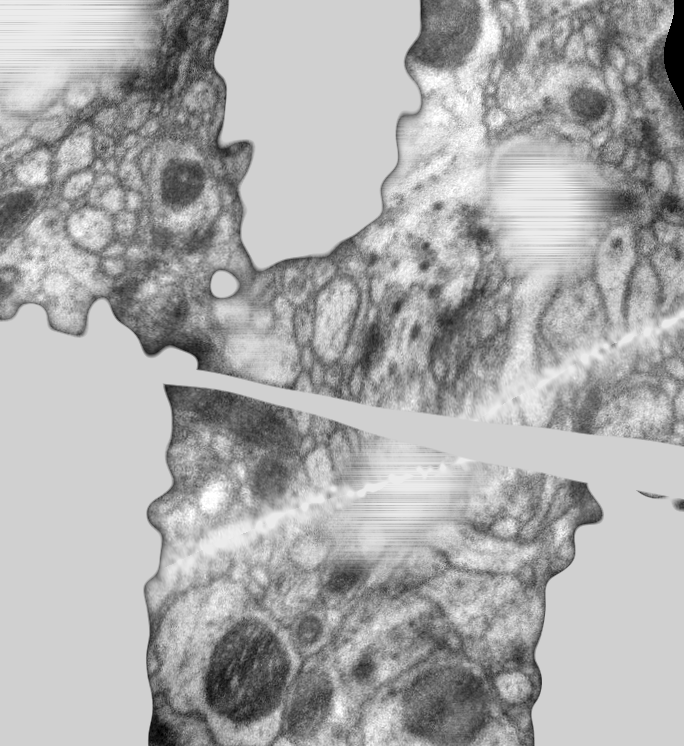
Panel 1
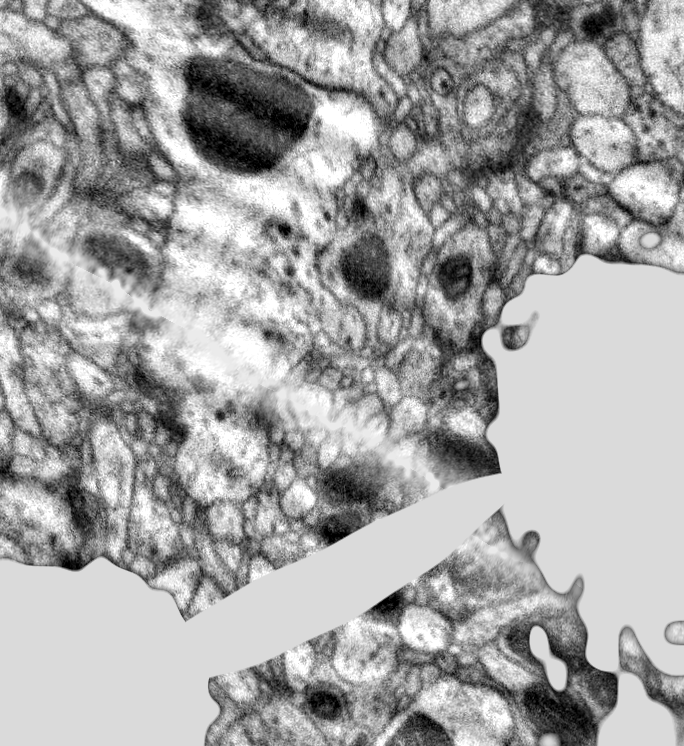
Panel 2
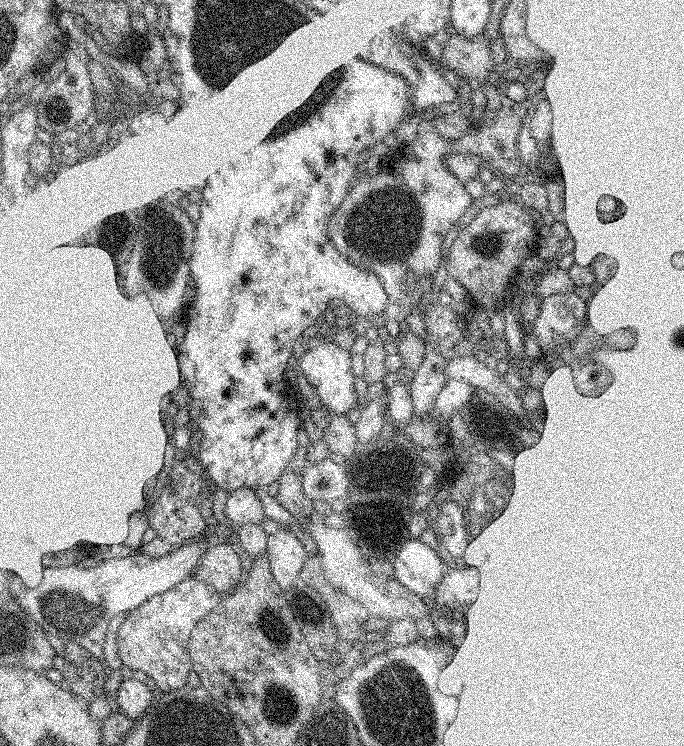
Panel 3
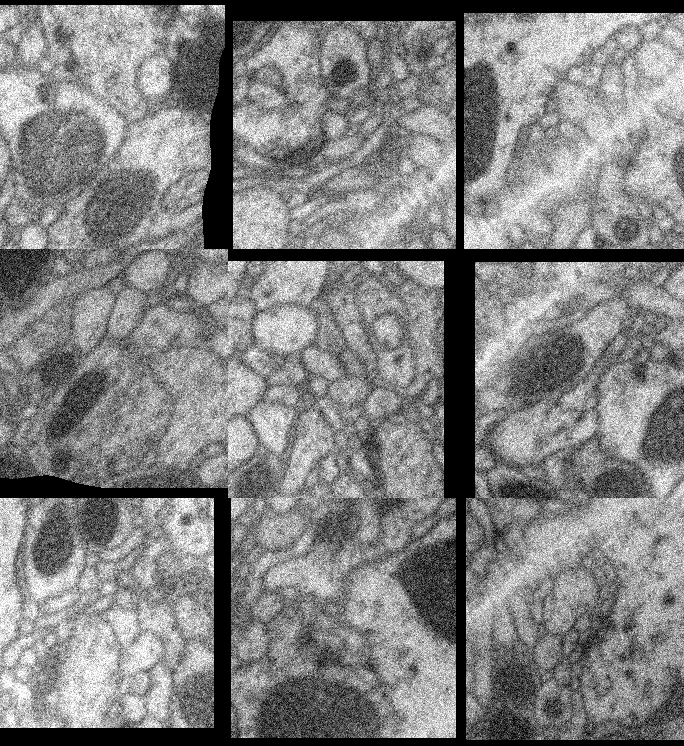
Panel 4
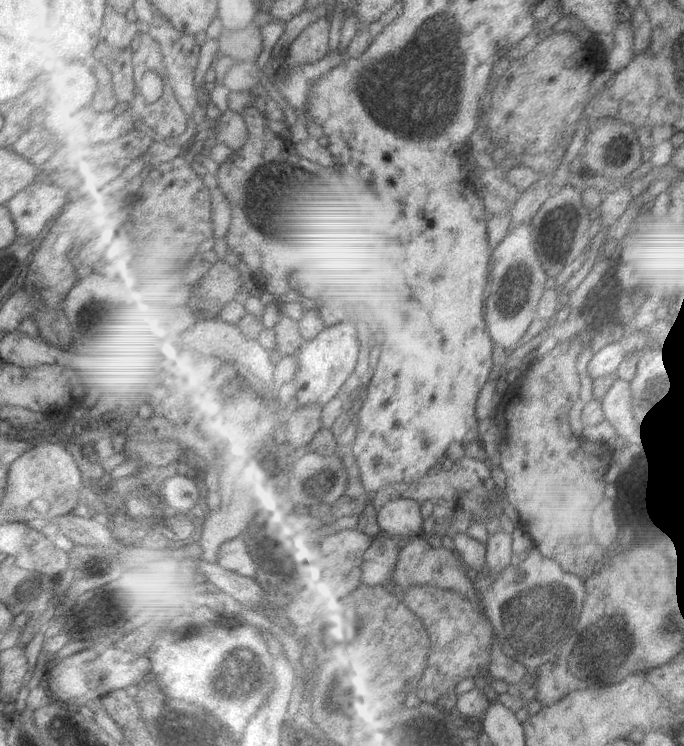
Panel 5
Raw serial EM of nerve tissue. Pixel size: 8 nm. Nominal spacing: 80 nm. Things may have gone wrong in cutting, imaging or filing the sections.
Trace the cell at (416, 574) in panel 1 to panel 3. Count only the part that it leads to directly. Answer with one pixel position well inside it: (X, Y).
(220, 566)

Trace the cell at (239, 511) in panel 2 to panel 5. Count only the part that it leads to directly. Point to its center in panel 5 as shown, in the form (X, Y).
(399, 518)

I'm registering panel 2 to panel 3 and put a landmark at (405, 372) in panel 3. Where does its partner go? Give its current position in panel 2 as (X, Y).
(379, 414)

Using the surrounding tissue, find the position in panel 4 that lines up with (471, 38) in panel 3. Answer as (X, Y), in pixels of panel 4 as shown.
(274, 502)

